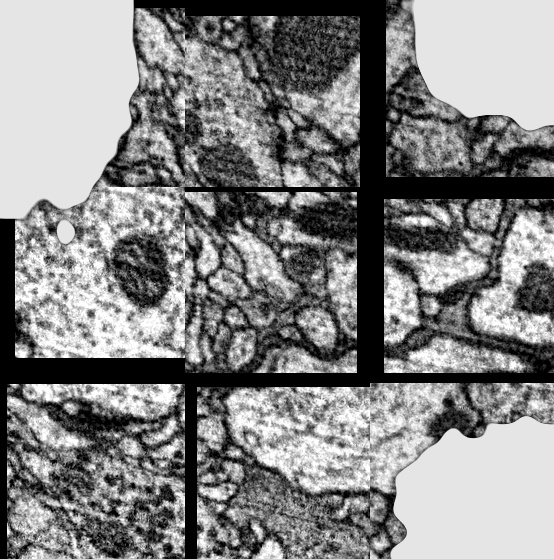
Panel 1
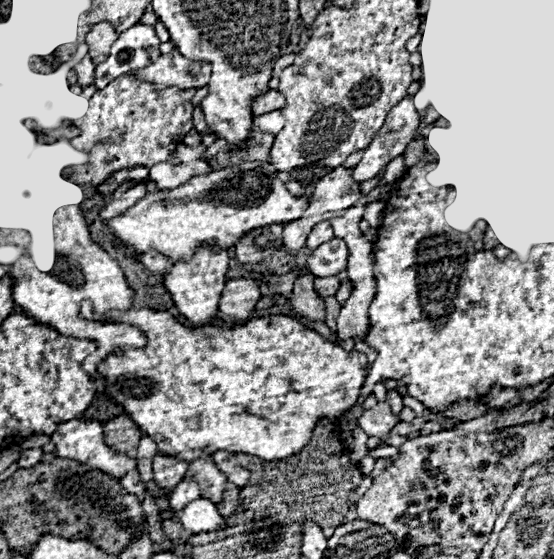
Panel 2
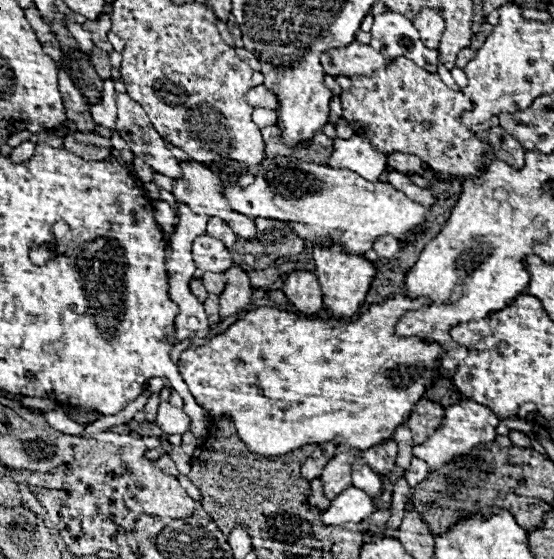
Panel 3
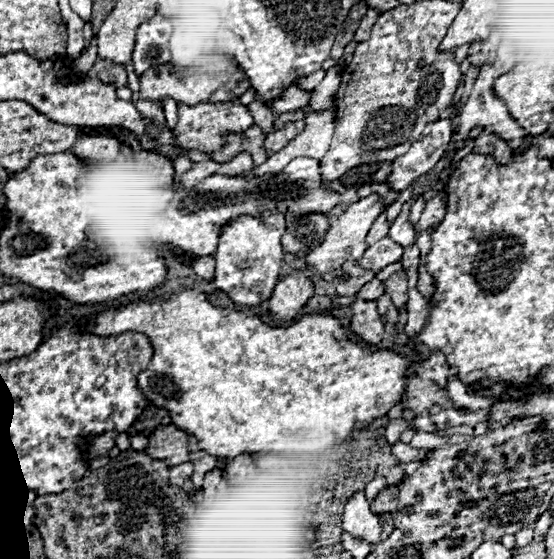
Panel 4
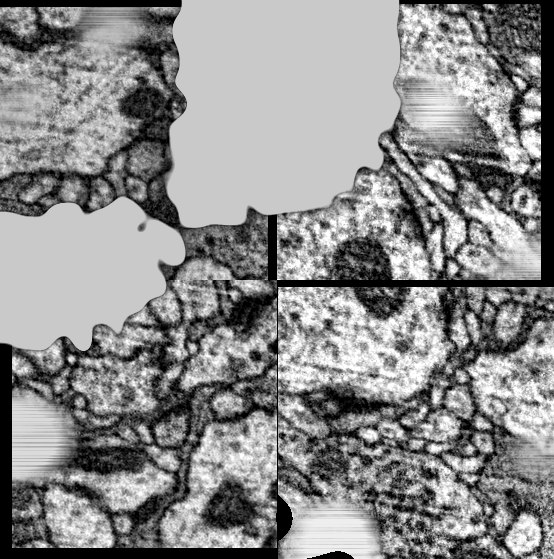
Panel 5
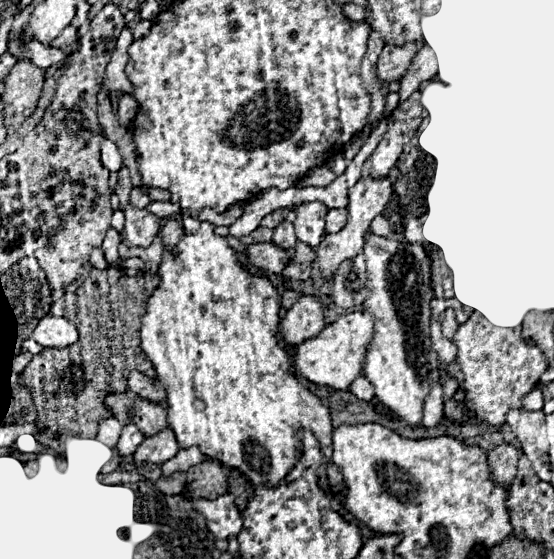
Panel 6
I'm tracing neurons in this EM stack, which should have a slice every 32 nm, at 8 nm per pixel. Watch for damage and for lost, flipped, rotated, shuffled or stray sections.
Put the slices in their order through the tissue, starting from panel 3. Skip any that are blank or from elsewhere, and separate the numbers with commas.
3, 2, 6, 5, 1, 4

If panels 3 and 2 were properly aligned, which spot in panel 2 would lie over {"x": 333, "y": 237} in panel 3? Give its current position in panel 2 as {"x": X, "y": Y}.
{"x": 206, "y": 246}

